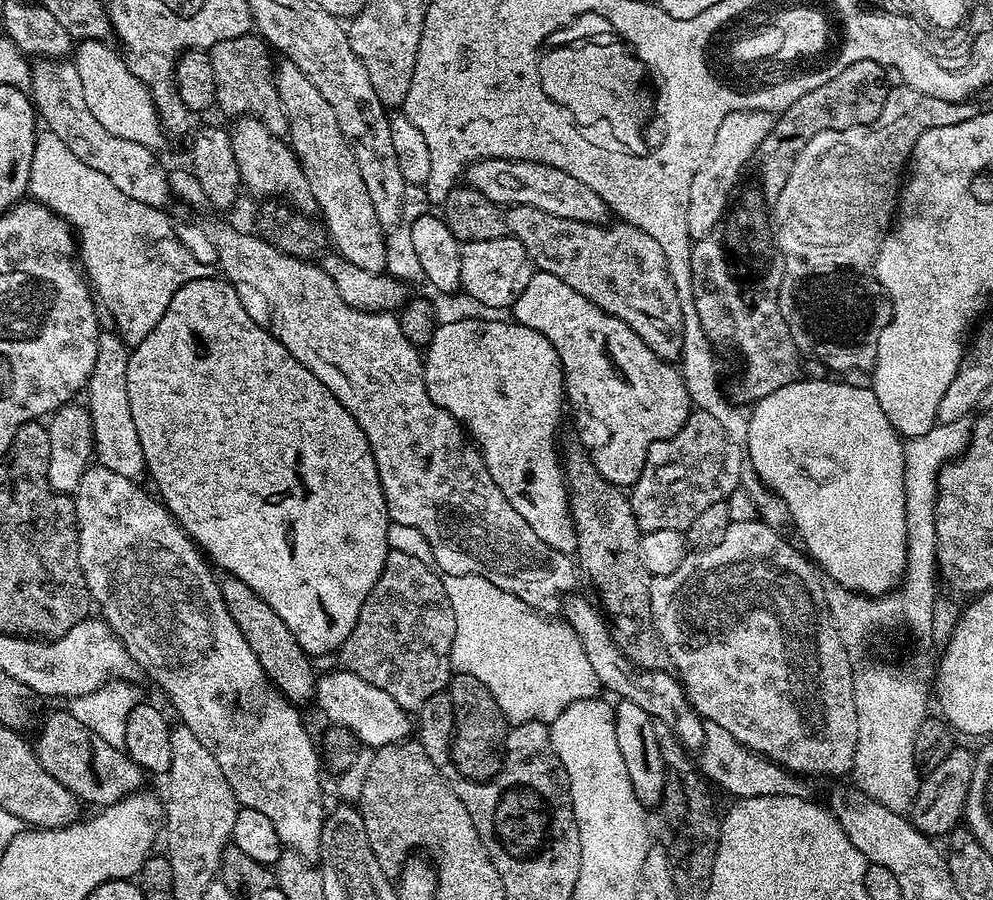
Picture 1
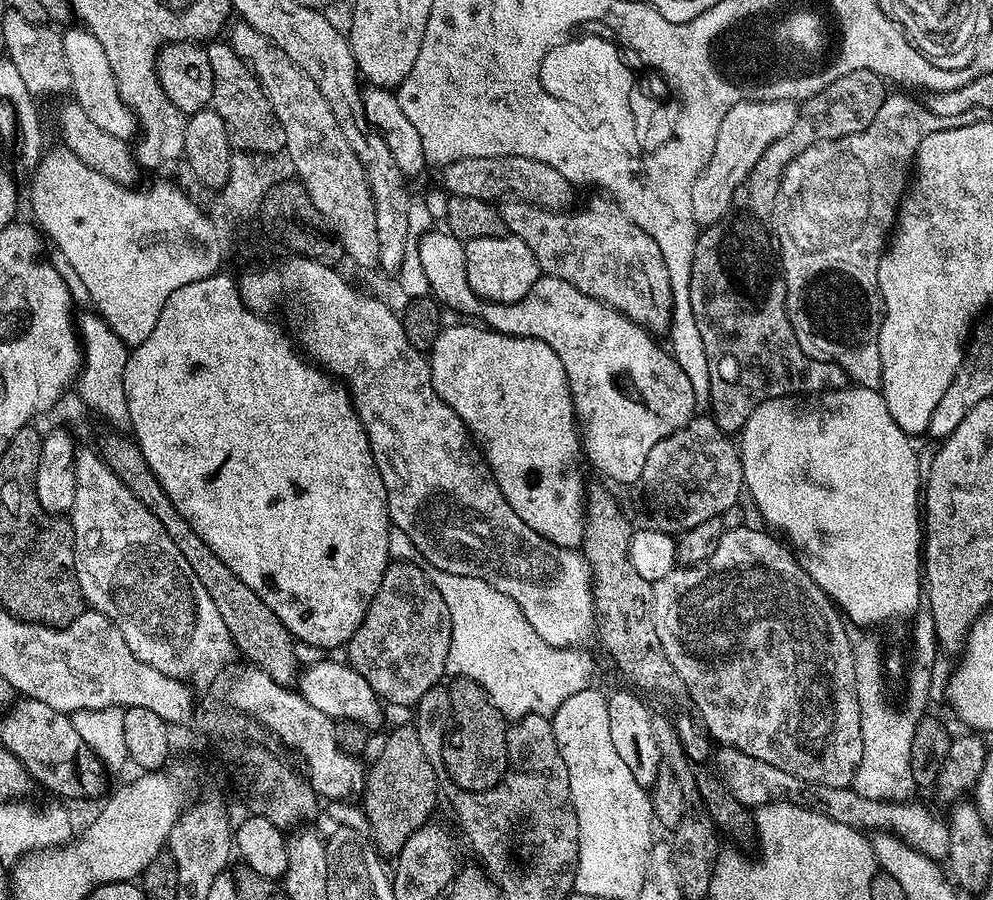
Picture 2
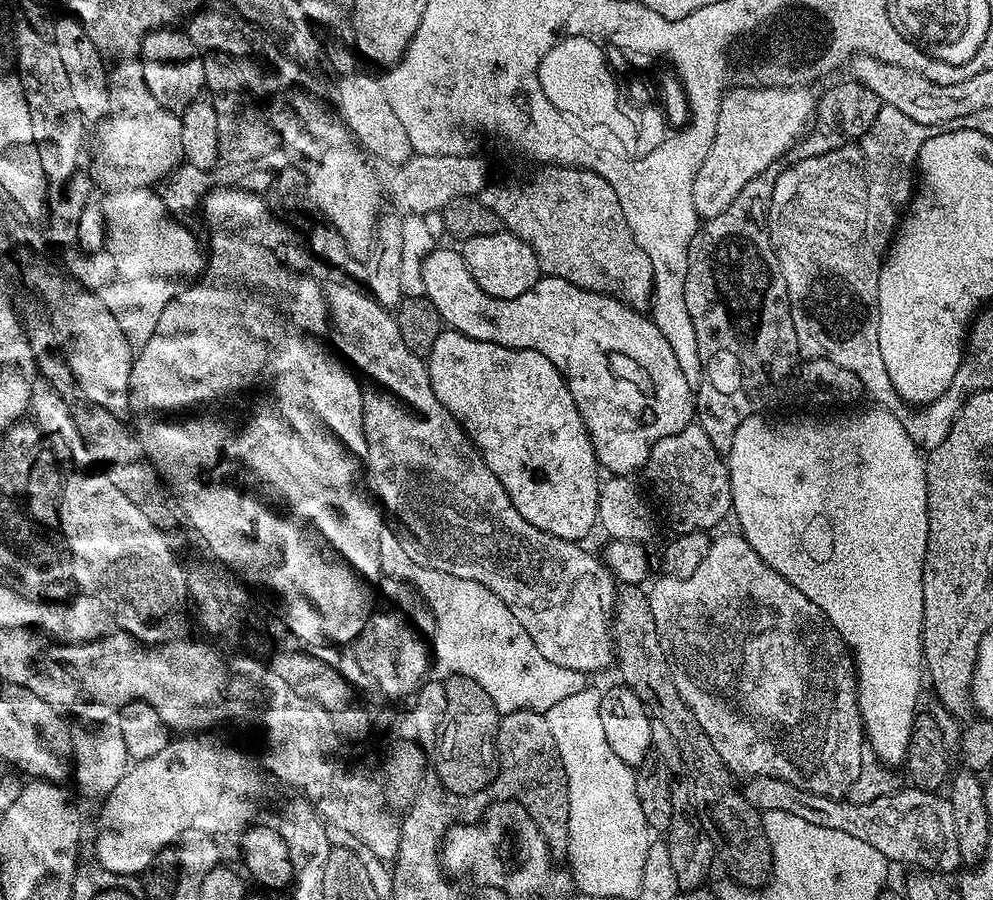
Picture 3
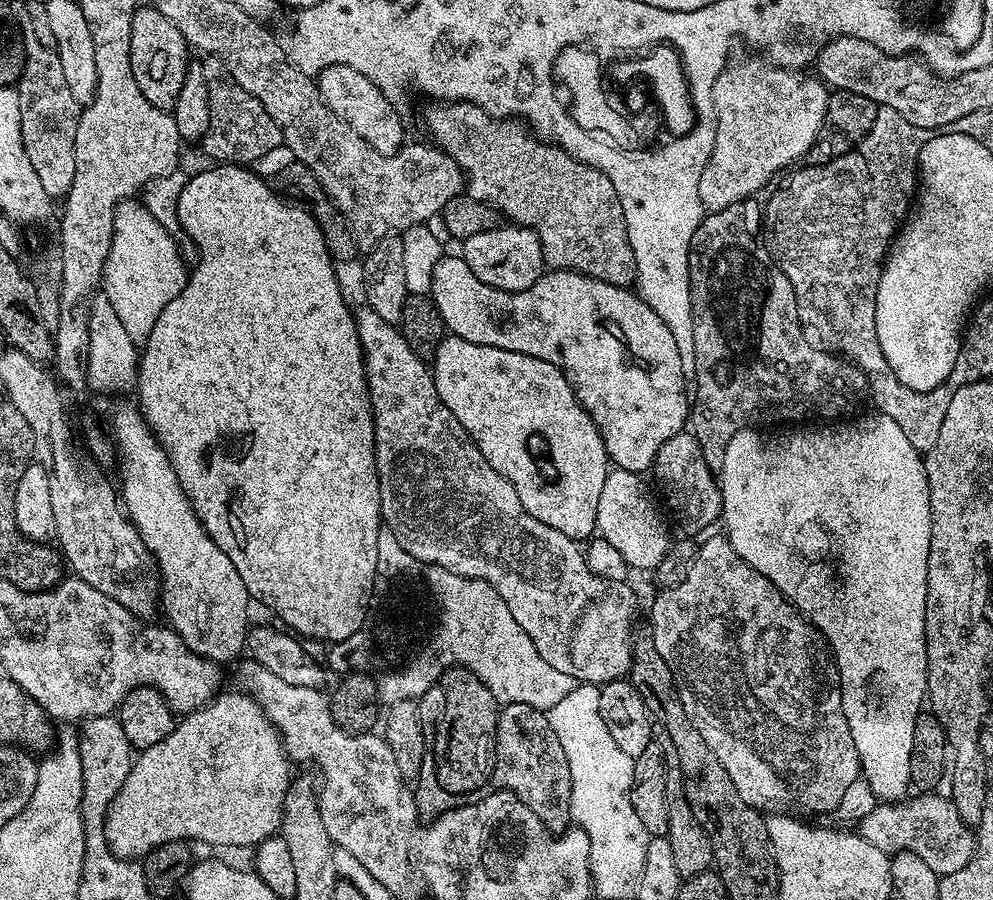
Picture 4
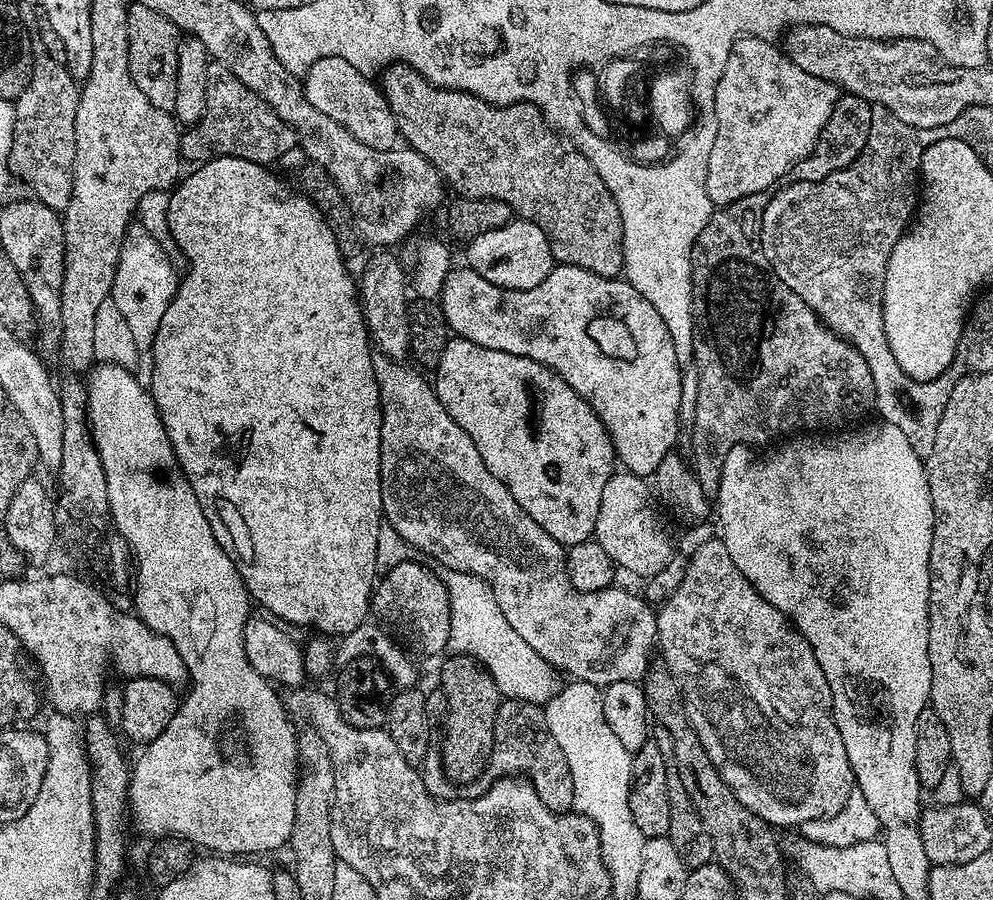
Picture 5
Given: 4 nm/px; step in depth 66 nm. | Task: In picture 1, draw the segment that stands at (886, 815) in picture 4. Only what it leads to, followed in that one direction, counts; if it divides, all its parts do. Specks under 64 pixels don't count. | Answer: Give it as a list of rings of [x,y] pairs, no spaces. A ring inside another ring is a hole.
[[[704,720],[702,726],[704,727],[704,741],[700,744],[698,767],[703,772],[704,779],[715,785],[717,789],[718,787],[725,788],[732,798],[742,800],[759,796],[805,795],[806,790],[803,784],[805,781],[799,775],[789,772],[775,760],[770,760],[745,748],[732,737],[730,730],[722,730],[722,726],[709,720]]]

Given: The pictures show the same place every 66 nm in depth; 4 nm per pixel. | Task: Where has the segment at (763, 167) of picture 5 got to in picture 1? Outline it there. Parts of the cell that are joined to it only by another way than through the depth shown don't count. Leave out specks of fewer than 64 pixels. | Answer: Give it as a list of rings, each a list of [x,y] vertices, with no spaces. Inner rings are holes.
[[[729,111],[722,126],[718,128],[718,134],[714,136],[714,146],[707,162],[702,166],[702,170],[698,170],[698,174],[694,174],[694,182],[690,182],[686,226],[690,226],[693,241],[715,232],[723,221],[730,207],[730,197],[737,191],[754,150],[758,150],[762,138],[770,134],[773,123],[774,116],[770,112]]]

